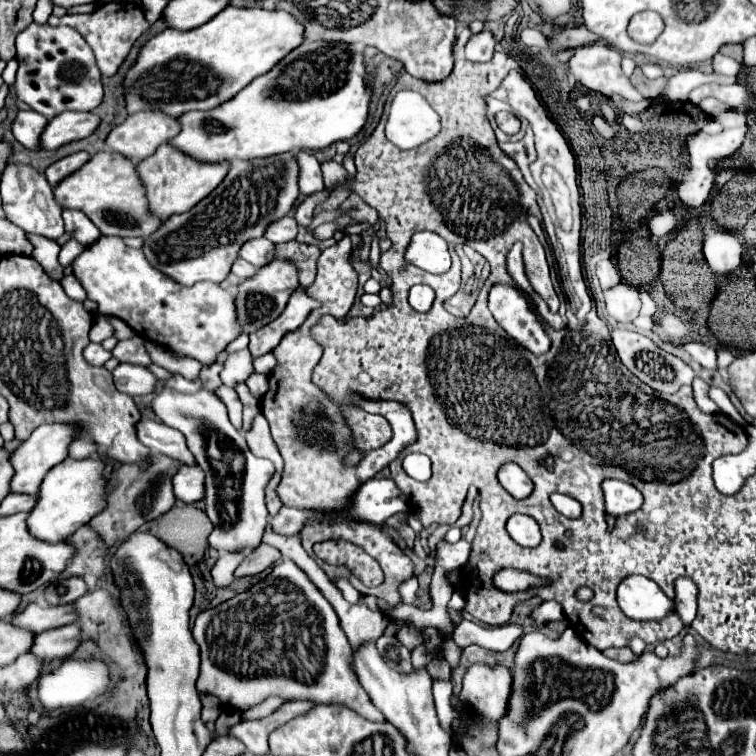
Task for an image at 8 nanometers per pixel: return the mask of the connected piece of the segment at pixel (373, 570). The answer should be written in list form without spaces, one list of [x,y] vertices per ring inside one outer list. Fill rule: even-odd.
[[[321,541],[313,547],[313,551],[325,563],[349,567],[351,573],[359,577],[367,587],[377,587],[383,583],[383,571],[379,563],[373,557],[369,557],[361,547],[355,547],[349,541]]]

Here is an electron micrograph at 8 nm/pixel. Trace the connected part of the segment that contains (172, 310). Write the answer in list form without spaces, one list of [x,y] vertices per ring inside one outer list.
[[[99,237],[83,251],[83,255],[79,255],[79,259],[75,259],[73,273],[85,287],[89,299],[99,305],[97,311],[101,315],[123,319],[137,335],[173,351],[177,357],[193,357],[201,361],[201,365],[213,365],[217,363],[217,357],[225,351],[225,347],[243,333],[235,317],[233,289],[223,289],[211,281],[195,283],[193,287],[183,287],[159,269],[155,269],[141,249],[127,247],[121,237]]]

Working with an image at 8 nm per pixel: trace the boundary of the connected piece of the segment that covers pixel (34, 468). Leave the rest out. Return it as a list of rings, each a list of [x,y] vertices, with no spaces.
[[[45,423],[45,425],[37,427],[31,433],[31,437],[19,449],[15,449],[15,453],[11,457],[11,463],[15,467],[15,477],[11,481],[11,491],[13,493],[35,495],[39,491],[41,481],[49,473],[49,469],[53,469],[57,463],[67,459],[69,445],[75,441],[75,433],[77,433],[75,427],[71,427],[69,423]]]

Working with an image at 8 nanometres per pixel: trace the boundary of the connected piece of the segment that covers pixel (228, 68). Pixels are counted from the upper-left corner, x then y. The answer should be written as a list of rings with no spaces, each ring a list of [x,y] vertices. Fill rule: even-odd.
[[[231,5],[215,15],[215,19],[191,31],[165,29],[141,47],[137,63],[125,77],[127,113],[159,109],[181,117],[187,111],[217,107],[299,47],[305,39],[303,33],[303,25],[287,11]]]

